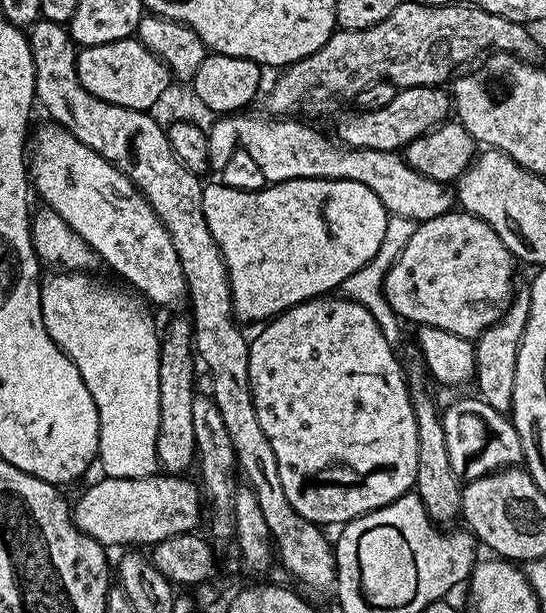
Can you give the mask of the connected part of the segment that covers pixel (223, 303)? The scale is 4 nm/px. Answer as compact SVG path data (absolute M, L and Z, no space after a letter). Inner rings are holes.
M39 18L27 32L30 53L34 57L34 89L36 103L44 106L49 120L65 127L82 145L94 149L110 165L114 165L146 197L146 201L158 213L166 233L178 249L178 261L182 261L182 273L186 284L187 302L192 302L192 329L194 351L199 362L208 366L208 379L212 382L210 398L218 405L226 433L230 433L230 445L234 445L236 466L243 482L251 487L266 517L268 534L272 536L278 563L281 563L300 582L299 590L305 596L331 596L336 589L336 552L330 539L323 535L321 524L306 521L290 505L286 489L282 489L282 477L278 477L278 461L262 425L258 413L254 413L254 397L250 389L249 340L244 339L232 309L232 290L228 284L228 270L218 241L210 233L204 216L202 197L205 184L170 149L167 130L155 119L155 114L126 109L122 105L110 105L82 89L78 81L76 57L78 44L63 23Z

